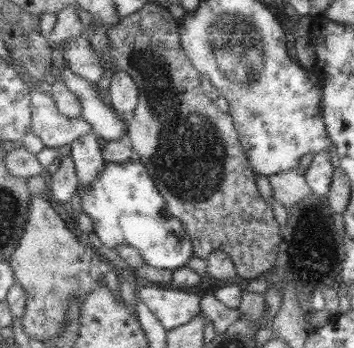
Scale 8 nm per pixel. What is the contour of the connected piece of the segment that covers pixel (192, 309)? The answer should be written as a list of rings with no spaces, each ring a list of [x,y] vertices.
[[[155,285],[139,287],[137,292],[140,300],[167,331],[188,324],[194,316],[200,315],[200,296],[194,293],[163,289]]]

